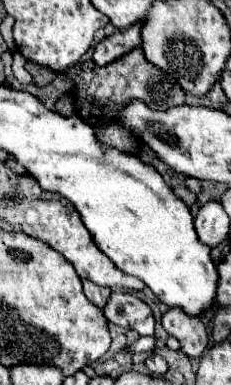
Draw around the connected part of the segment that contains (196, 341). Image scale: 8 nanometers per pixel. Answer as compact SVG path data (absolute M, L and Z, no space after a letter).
M169 309L163 319L163 329L181 343L181 351L189 357L199 357L207 349L207 329L197 317L185 315L181 309Z

